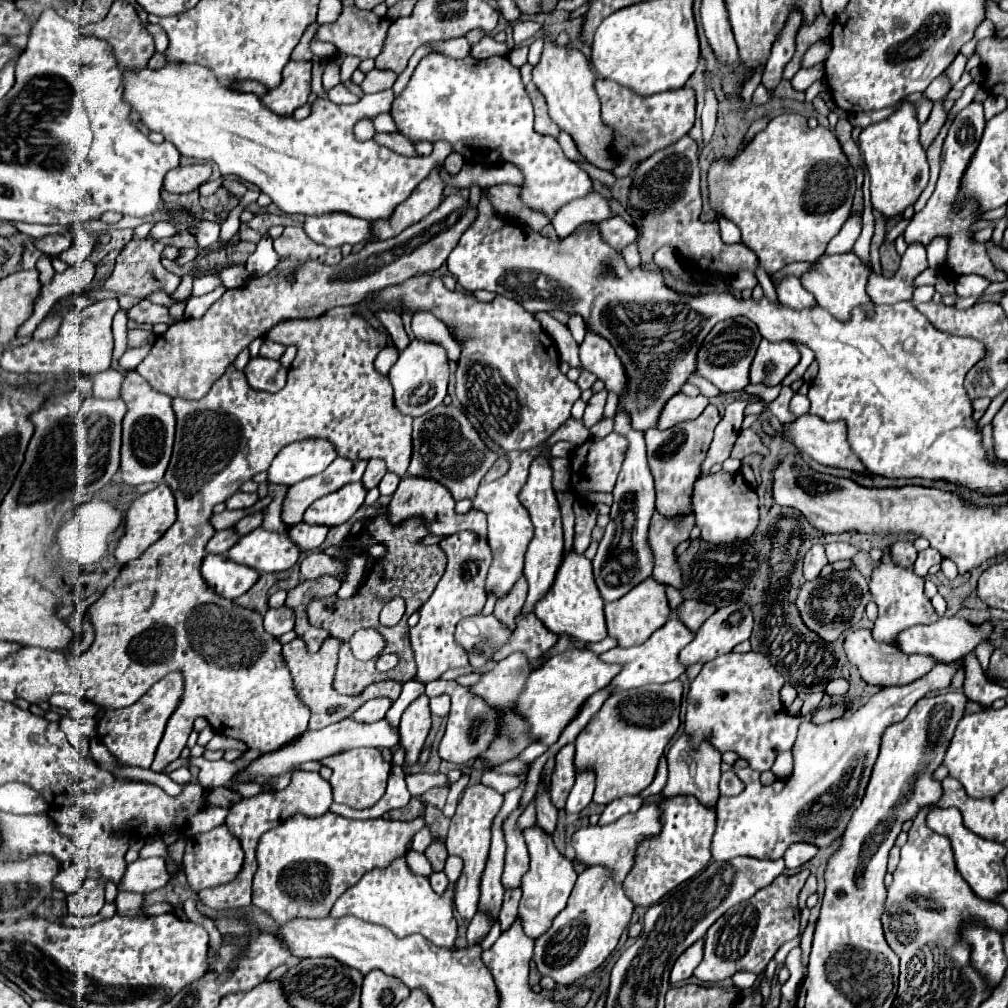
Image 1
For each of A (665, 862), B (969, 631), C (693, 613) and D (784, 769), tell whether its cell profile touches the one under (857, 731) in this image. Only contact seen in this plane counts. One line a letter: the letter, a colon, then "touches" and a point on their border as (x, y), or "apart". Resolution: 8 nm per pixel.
A: touches (714, 832)
B: touches (952, 660)
C: apart
D: touches (792, 766)

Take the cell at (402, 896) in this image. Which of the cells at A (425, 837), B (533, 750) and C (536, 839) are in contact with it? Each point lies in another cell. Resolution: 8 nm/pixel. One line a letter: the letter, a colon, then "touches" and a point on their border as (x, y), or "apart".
A: apart
B: apart
C: apart

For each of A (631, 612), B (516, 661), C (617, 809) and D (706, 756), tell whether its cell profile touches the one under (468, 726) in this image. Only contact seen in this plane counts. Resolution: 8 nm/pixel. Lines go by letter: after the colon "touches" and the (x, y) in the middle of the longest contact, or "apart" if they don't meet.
A: apart
B: touches (486, 700)
C: apart
D: apart

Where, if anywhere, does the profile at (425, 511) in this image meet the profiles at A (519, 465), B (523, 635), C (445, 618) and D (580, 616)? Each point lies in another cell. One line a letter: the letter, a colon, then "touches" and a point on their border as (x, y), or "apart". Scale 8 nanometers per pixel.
A: touches (486, 518)
B: apart
C: touches (466, 530)
D: apart

